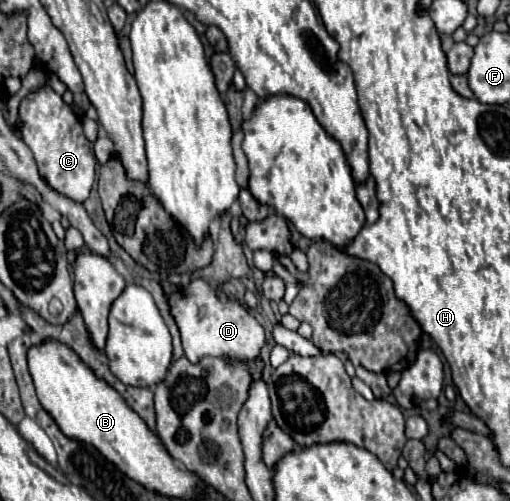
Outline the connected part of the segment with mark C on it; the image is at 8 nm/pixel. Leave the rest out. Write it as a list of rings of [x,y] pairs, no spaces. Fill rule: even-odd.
[[[44,85],[30,91],[22,99],[18,113],[20,113],[18,119],[22,123],[22,129],[20,129],[22,141],[34,153],[40,175],[48,181],[52,189],[68,195],[74,201],[80,201],[80,203],[86,201],[94,183],[96,157],[90,147],[90,141],[82,131],[82,121],[74,115],[70,105],[64,103],[54,89]]]

